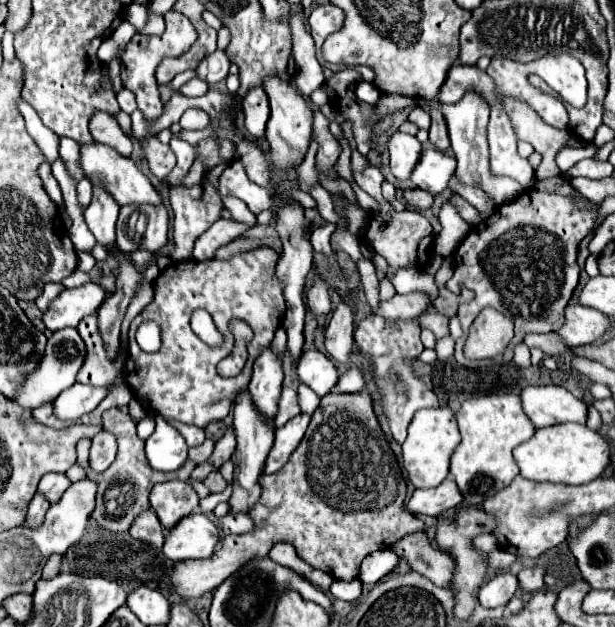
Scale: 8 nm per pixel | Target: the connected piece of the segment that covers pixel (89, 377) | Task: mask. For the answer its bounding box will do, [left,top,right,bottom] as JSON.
[76,315,120,387]

